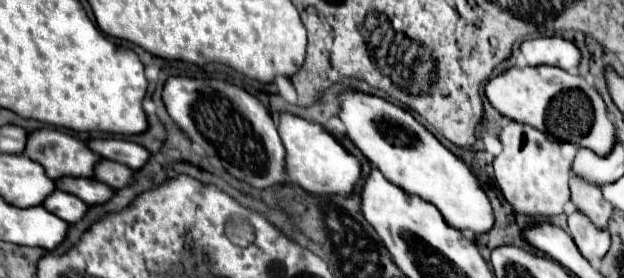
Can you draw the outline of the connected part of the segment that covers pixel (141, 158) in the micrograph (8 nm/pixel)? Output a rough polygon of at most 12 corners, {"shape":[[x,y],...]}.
{"shape":[[94,139],[88,147],[134,171],[150,159],[146,147],[122,139]]}

